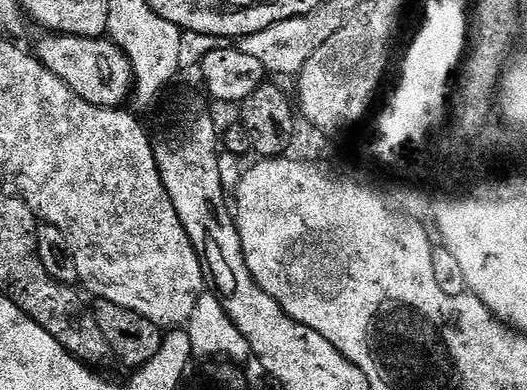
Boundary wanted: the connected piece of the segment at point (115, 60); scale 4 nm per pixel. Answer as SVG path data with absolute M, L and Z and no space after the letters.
M48 32L34 49L48 70L61 78L78 96L95 106L116 108L128 93L134 89L134 75L129 55L111 41L99 38L74 38L71 34Z

